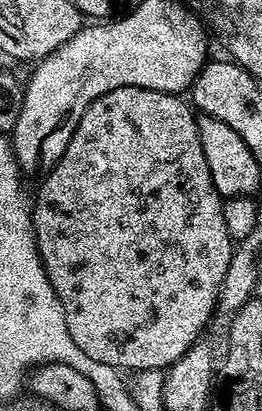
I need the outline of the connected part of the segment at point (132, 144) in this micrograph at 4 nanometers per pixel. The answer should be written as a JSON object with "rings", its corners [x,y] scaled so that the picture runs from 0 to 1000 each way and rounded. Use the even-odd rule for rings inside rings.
{"rings":[[[458,212],[347,246],[286,324],[271,324],[271,343],[256,343],[240,382],[225,382],[214,401],[168,428],[172,448],[134,465],[126,484],[126,564],[141,579],[141,613],[240,742],[240,771],[256,781],[256,810],[271,810],[271,830],[286,830],[286,839],[302,839],[302,849],[317,849],[317,859],[332,859],[347,878],[378,878],[393,888],[424,888],[481,905],[641,898],[679,883],[721,847],[771,822],[767,803],[828,757],[828,725],[844,710],[851,674],[866,674],[866,645],[882,645],[897,608],[893,584],[866,567],[866,547],[851,547],[851,477],[821,460],[805,440],[805,411],[790,411],[790,382],[775,382],[775,353],[760,343],[752,311],[756,282],[740,263],[691,241],[702,238],[687,229],[641,221]]]}

